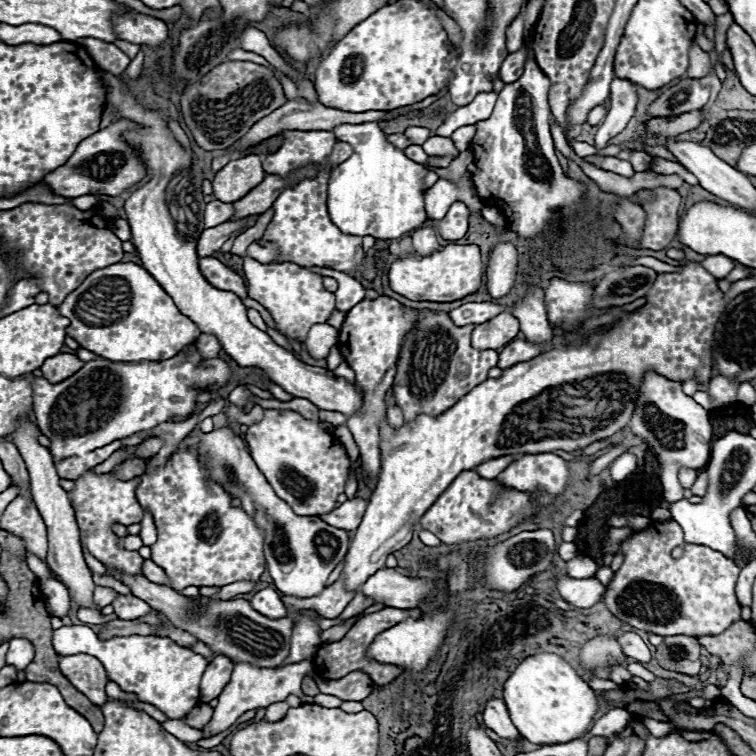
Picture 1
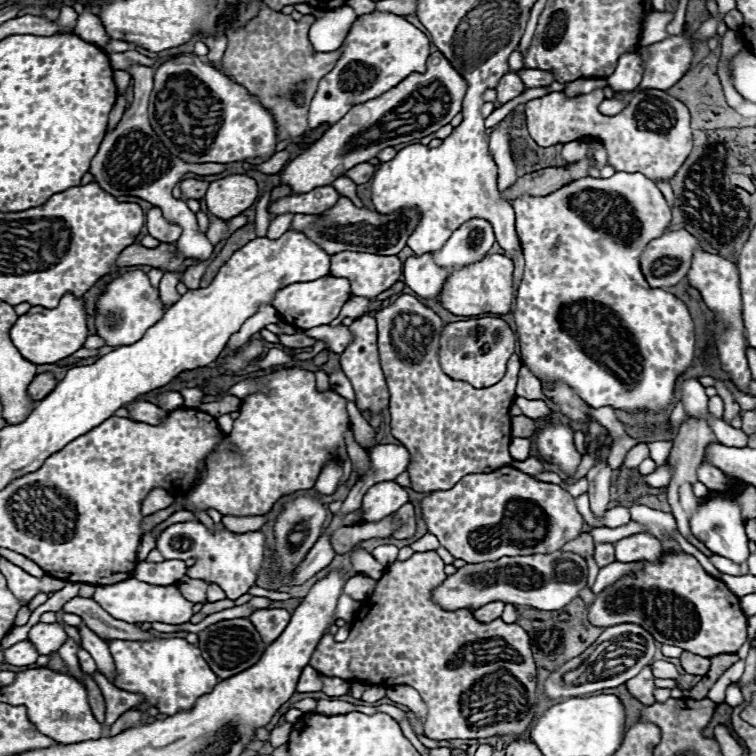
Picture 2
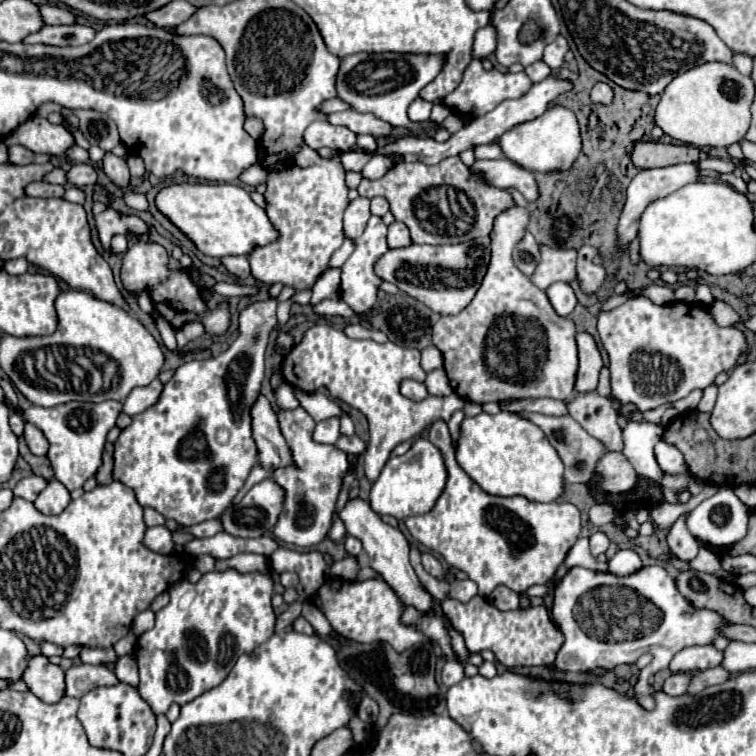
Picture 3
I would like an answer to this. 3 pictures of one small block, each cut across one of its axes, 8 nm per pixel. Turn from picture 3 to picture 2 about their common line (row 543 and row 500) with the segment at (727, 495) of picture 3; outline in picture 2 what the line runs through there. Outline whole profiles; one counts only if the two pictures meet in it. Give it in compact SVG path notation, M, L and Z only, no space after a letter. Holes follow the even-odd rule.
M716 494L702 500L692 514L690 530L714 554L742 564L748 558L748 538L738 506L716 508Z

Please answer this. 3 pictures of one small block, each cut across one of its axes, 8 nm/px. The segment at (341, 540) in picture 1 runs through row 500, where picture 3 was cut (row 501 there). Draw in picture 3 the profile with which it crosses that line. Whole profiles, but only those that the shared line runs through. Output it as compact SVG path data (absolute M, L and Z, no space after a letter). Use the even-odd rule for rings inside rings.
M276 480L254 484L246 496L230 506L222 516L224 532L242 538L258 538L270 534L284 510L284 488Z

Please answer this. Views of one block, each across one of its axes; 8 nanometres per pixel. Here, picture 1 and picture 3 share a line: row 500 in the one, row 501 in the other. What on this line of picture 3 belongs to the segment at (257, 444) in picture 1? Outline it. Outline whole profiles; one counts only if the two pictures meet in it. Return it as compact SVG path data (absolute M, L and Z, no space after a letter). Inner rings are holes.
M304 408L280 410L278 422L280 422L280 430L292 450L294 466L280 468L272 476L286 490L284 514L280 516L280 520L274 528L274 536L284 544L312 548L312 546L320 544L330 532L332 514L336 508L342 478L348 470L348 456L340 454L340 450L336 450L334 446L324 446L324 444L318 444L312 440L312 430L314 430L316 422L310 414L304 414Z

